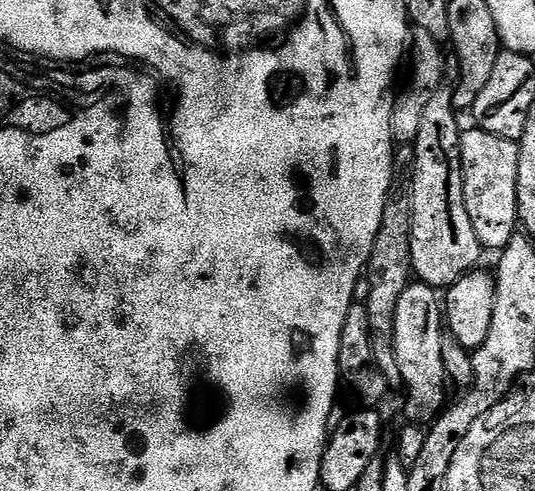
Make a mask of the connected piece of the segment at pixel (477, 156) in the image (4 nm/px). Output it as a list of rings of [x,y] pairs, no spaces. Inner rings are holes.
[[[478,129],[464,130],[461,141],[461,165],[463,166],[463,192],[465,209],[469,209],[469,221],[473,221],[473,233],[477,233],[480,248],[487,247],[494,253],[502,252],[517,233],[519,227],[519,202],[517,201],[516,140],[497,137]]]

